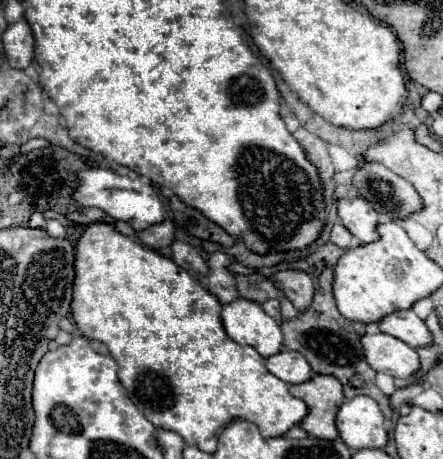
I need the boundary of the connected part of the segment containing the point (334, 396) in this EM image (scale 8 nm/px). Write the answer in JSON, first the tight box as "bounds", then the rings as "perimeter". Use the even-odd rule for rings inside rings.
{"bounds":[290,374,344,440],"perimeter":[[[314,374],[312,380],[290,386],[290,394],[308,404],[308,414],[300,422],[300,428],[306,430],[306,434],[320,440],[338,438],[334,418],[344,402],[344,394],[342,384],[334,376]]]}

